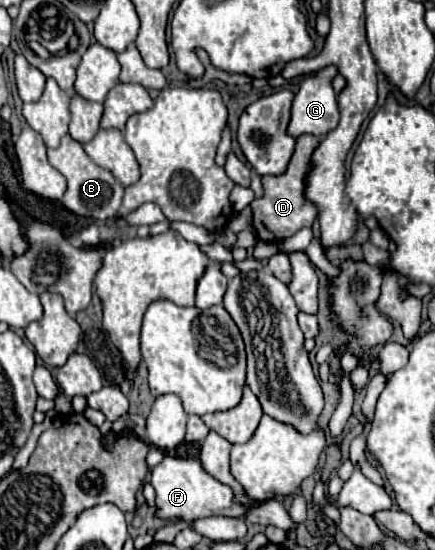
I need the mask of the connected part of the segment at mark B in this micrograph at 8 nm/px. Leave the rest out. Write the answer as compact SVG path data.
M66 135L60 143L60 147L56 149L48 149L48 161L52 167L56 167L68 181L68 191L62 197L62 203L66 209L82 215L82 217L92 217L92 219L112 219L120 205L122 205L122 193L124 187L112 177L110 171L94 165L90 161L90 157L84 153L82 145L78 141L74 141L70 135Z

